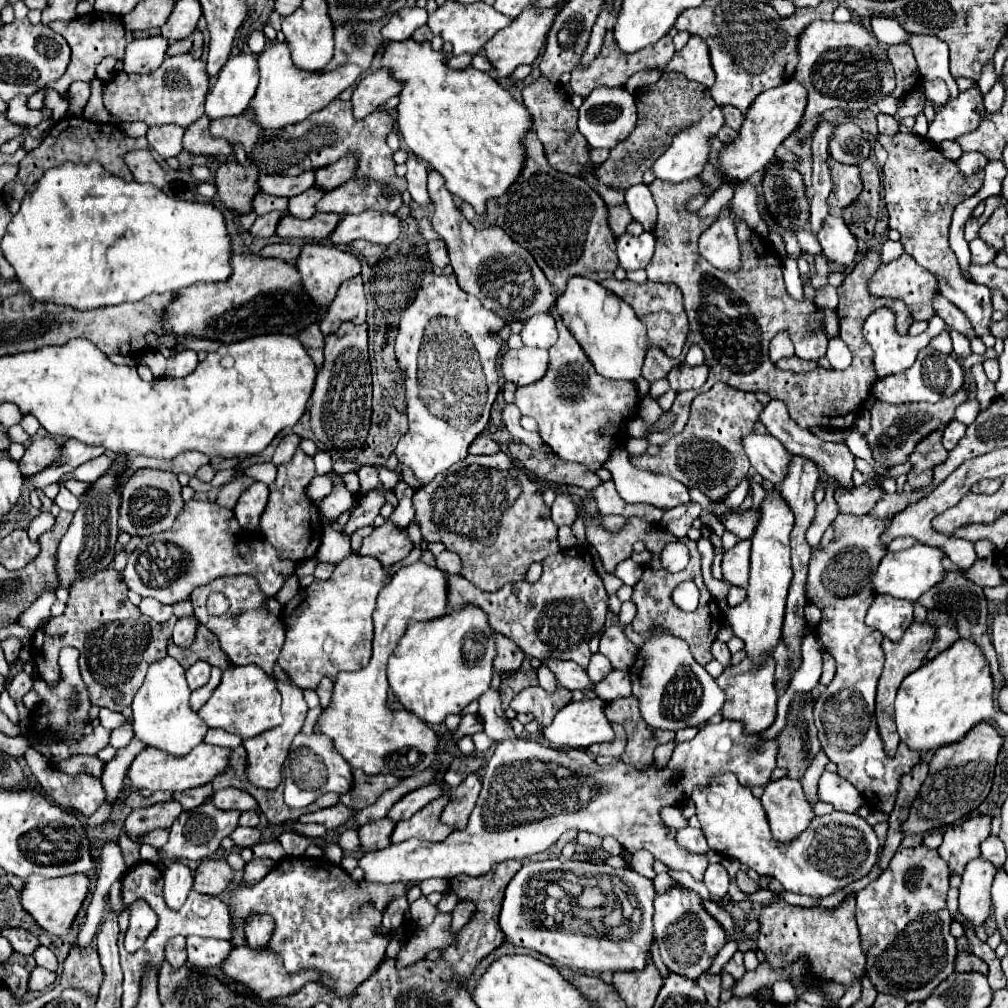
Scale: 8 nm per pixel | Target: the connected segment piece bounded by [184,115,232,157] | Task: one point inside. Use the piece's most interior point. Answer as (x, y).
(198, 140)

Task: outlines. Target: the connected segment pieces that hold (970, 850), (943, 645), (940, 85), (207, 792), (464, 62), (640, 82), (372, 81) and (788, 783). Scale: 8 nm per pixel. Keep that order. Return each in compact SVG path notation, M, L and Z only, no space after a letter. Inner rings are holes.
M980 815L944 831L938 853L948 863L952 875L962 875L966 863L980 855L980 843L990 835L990 823L990 815Z
M948 625L938 627L938 639L932 645L932 649L928 651L928 659L934 659L938 653L946 651L948 647L952 647L952 643L956 643L958 639L960 639L960 635L958 635L956 627L948 627Z
M936 79L936 81L926 81L926 97L934 103L946 103L948 101L948 87L944 85L944 81Z
M204 785L204 787L198 787L198 789L188 789L188 791L182 791L182 793L174 793L174 799L182 805L184 811L190 811L190 809L196 809L200 807L202 803L210 801L210 797L214 795L214 789L212 785Z
M464 53L464 55L458 55L458 57L448 57L446 65L450 69L468 69L470 63L472 63L472 57L474 57L474 53Z
M642 71L642 73L636 73L636 75L632 75L630 79L628 79L628 83L626 83L626 89L630 91L630 93L634 93L638 87L644 87L644 85L652 85L658 77L660 77L662 73L658 73L658 71Z
M386 67L364 77L352 95L356 119L362 119L374 109L382 107L390 97L400 93L400 87L404 85L398 79L392 79L392 71L388 71Z
M782 777L768 783L760 801L768 815L774 839L782 843L792 841L814 819L814 811L804 799L802 785L796 779Z

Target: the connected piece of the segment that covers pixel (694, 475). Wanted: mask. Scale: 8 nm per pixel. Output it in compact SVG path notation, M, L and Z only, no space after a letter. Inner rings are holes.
M714 383L714 387L702 395L698 395L692 401L690 407L690 419L684 427L684 431L680 435L674 435L668 443L660 445L660 451L656 455L640 455L640 457L632 457L632 465L640 467L640 469L652 469L660 475L670 475L674 479L682 479L682 483L688 489L700 489L706 497L710 497L712 501L728 495L746 475L750 469L748 457L742 451L742 439L748 433L754 433L754 425L758 423L760 417L760 407L764 407L754 393L742 393L726 383Z

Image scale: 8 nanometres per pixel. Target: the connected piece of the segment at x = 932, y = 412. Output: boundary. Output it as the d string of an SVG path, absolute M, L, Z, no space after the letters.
M964 383L964 387L956 395L952 395L952 399L940 399L940 403L886 405L886 403L870 397L868 409L872 413L872 429L866 437L868 437L868 443L872 447L874 461L878 465L908 461L908 455L912 455L916 443L920 443L920 439L924 439L928 433L946 427L954 419L956 407L964 401L968 401L968 383Z

